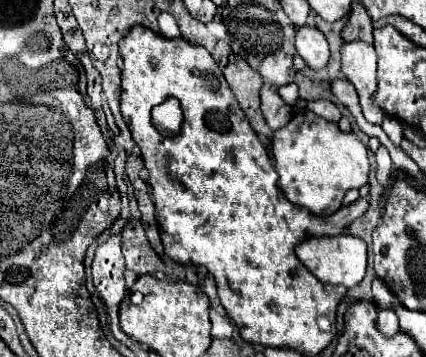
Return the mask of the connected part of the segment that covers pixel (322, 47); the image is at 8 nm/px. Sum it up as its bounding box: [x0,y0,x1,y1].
[295,26,329,70]

